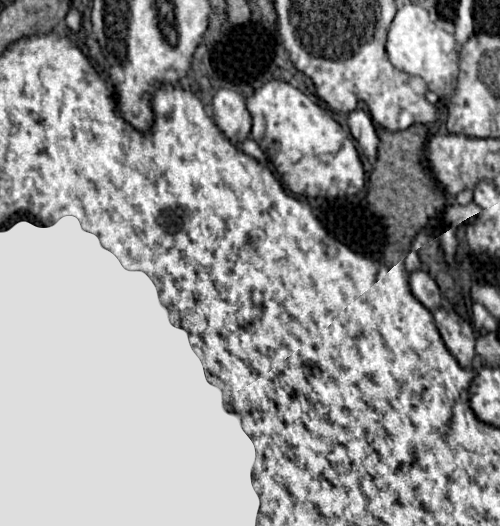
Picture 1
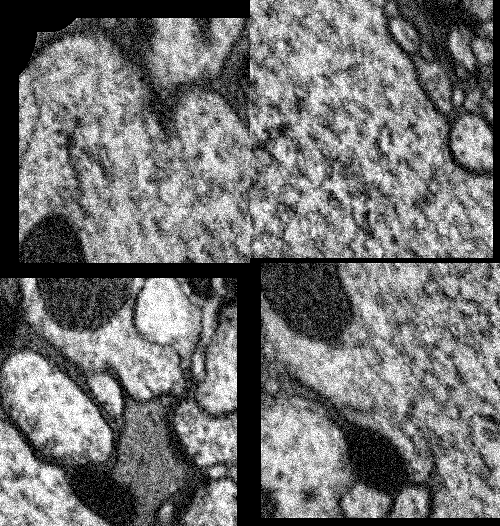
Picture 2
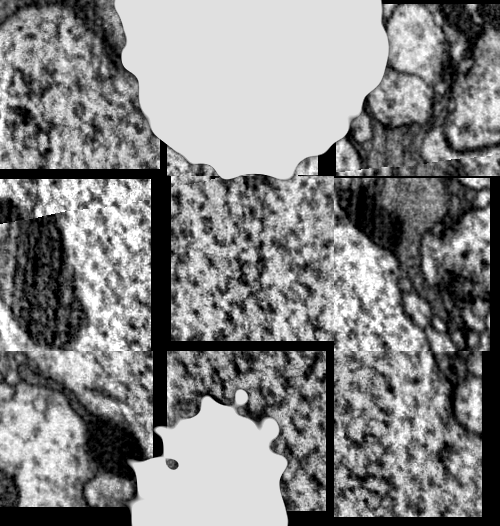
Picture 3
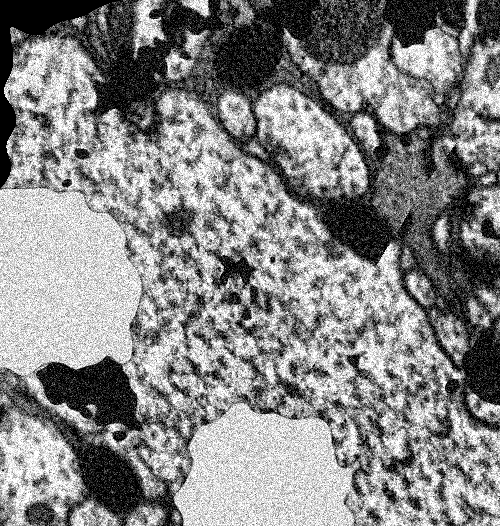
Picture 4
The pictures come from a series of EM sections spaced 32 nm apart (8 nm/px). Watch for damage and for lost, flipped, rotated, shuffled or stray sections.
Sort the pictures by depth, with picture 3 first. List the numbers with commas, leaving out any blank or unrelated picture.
3, 2, 4, 1

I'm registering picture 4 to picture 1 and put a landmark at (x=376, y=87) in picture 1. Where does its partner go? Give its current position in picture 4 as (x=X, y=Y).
(x=381, y=89)

